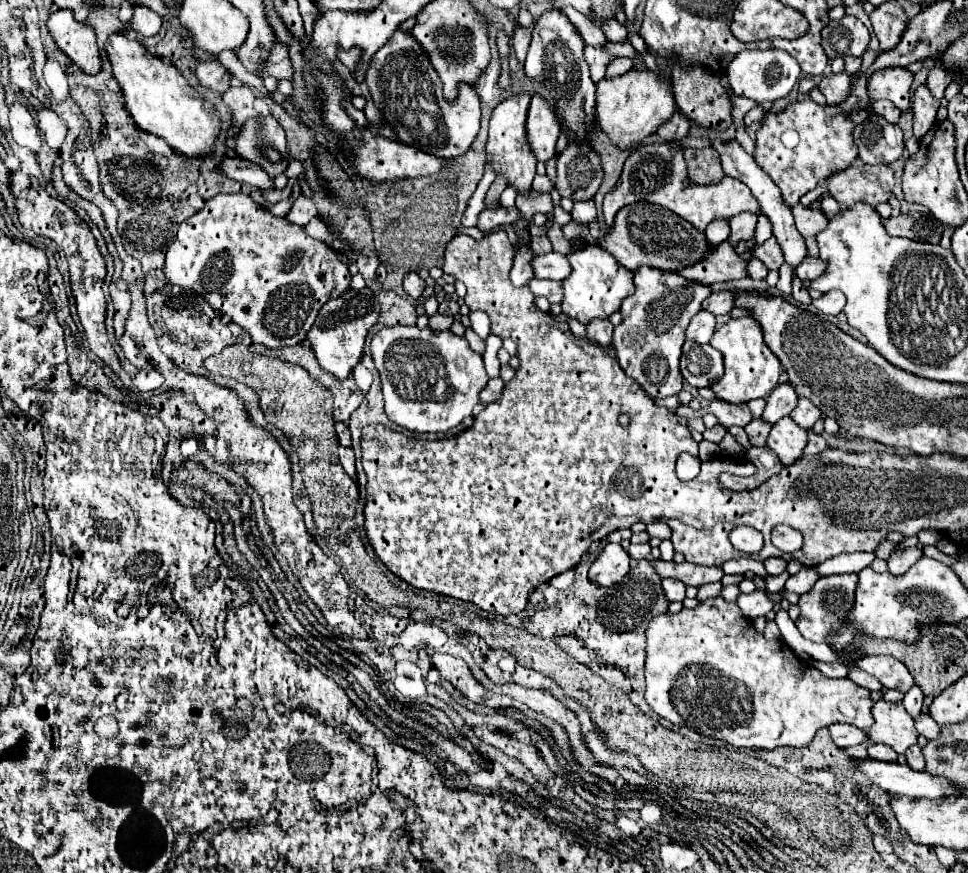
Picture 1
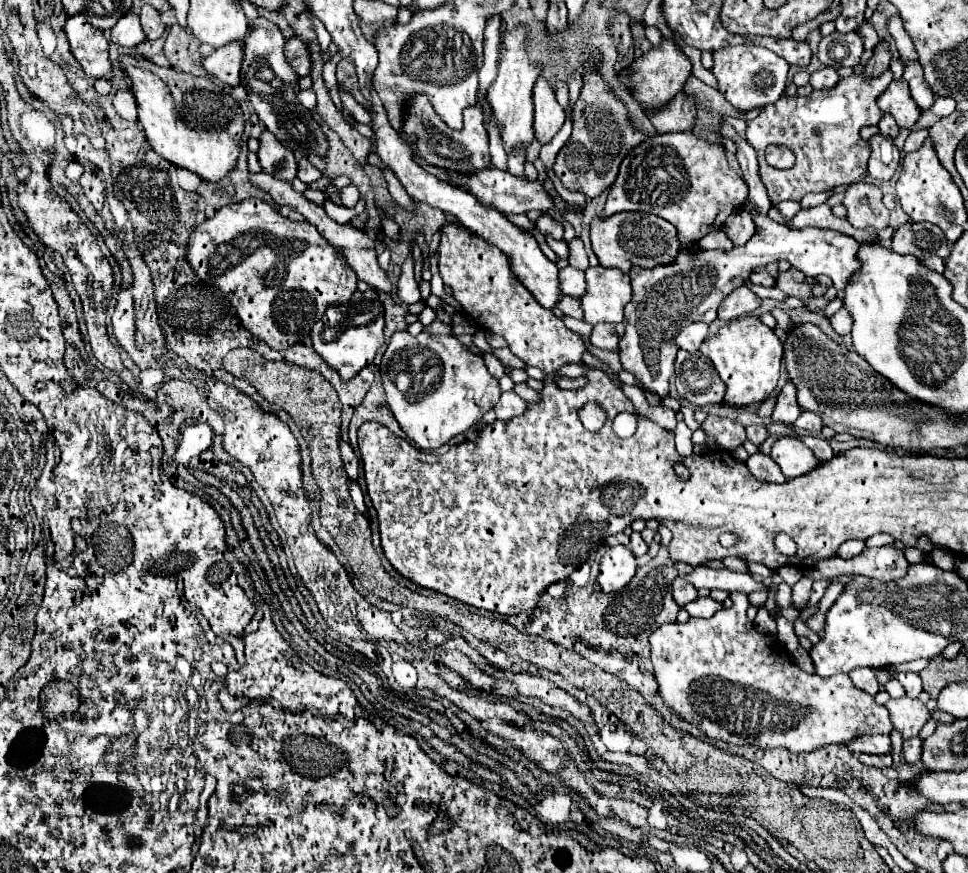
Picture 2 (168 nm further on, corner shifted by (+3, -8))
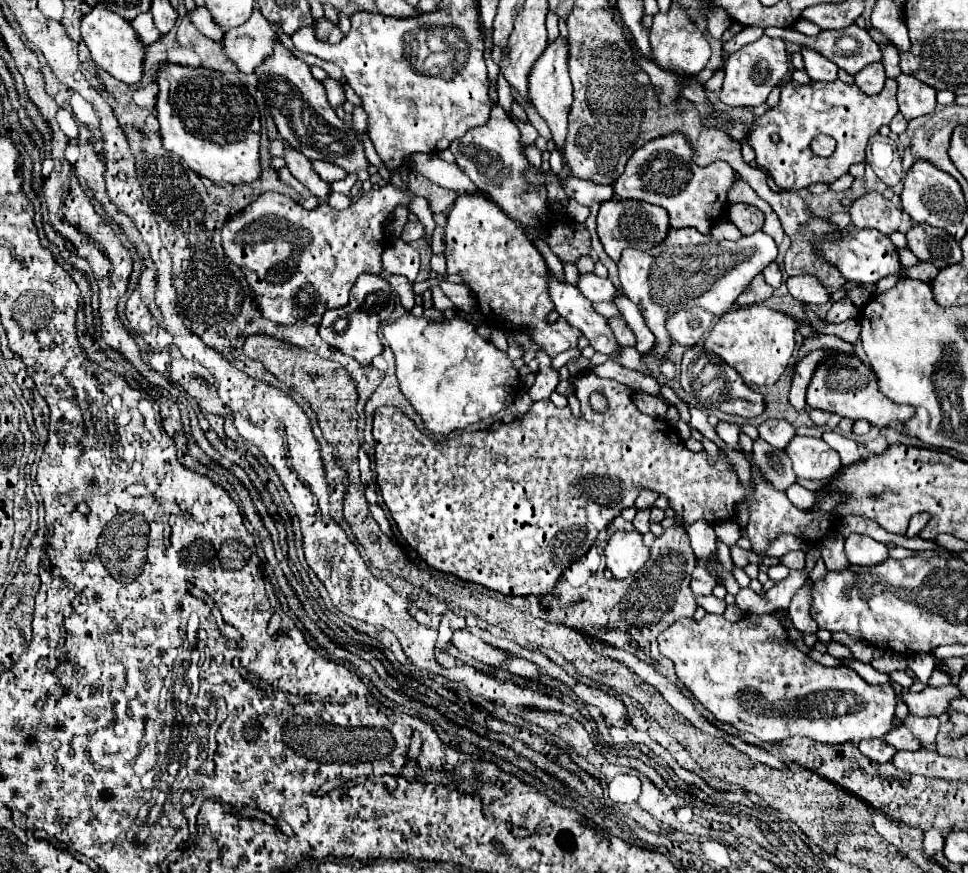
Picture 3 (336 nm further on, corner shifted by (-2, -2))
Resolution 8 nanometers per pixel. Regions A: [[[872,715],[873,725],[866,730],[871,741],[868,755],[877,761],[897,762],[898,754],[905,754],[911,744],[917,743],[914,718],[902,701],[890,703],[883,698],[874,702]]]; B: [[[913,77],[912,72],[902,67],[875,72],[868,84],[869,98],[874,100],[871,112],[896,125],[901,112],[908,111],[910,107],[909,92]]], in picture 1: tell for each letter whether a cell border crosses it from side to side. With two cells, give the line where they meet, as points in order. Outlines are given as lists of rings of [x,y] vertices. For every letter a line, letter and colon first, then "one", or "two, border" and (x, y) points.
A: two, border (871, 742), (887, 745), (897, 754)
B: two, border (874, 100), (887, 99), (901, 111)

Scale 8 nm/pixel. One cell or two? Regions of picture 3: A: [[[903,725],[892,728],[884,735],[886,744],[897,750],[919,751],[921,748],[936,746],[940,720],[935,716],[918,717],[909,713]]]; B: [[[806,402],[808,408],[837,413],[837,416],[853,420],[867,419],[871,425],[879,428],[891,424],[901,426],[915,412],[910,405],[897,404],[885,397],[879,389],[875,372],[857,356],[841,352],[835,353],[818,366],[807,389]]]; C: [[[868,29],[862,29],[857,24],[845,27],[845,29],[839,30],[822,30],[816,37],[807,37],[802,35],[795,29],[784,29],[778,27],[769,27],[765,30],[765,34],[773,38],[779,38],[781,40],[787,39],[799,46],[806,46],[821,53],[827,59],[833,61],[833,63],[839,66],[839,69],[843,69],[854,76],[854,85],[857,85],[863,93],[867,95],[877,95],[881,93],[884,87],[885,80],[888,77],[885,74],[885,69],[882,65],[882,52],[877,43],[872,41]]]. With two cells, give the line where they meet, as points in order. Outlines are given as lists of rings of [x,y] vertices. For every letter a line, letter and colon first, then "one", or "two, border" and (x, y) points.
A: two, border (904, 724), (920, 741), (922, 747)
B: one
C: two, border (881, 62), (871, 62), (853, 75)

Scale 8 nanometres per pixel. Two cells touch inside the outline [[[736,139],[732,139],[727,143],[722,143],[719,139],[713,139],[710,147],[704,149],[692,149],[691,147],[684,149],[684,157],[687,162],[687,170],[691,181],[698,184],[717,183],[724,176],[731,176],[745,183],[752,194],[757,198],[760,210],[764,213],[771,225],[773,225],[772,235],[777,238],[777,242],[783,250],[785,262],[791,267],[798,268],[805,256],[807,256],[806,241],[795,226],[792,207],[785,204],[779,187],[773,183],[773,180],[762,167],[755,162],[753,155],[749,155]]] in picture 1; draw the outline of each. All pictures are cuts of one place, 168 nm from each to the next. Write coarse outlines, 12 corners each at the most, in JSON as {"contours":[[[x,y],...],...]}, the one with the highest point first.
{"contours":[[[736,139],[710,143],[725,176],[751,189],[785,262],[808,251],[781,190]],[[712,146],[685,148],[691,181],[717,183],[725,176]]]}

